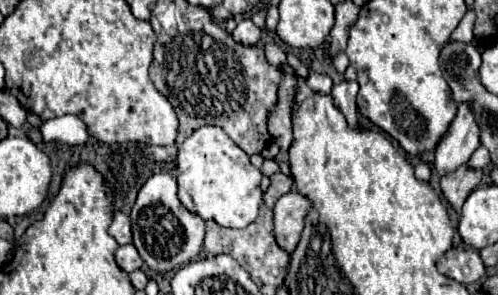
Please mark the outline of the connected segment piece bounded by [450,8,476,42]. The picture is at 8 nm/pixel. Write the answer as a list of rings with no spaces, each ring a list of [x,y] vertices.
[[[470,8],[464,18],[460,20],[460,24],[456,26],[456,30],[452,32],[452,38],[450,40],[458,40],[458,42],[474,42],[474,10]]]

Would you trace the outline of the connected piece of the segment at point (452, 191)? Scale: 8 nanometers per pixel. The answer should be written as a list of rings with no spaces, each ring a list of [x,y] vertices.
[[[460,166],[458,170],[440,178],[442,194],[456,212],[460,212],[468,194],[480,184],[480,178],[482,178],[482,170],[472,170],[468,166]]]

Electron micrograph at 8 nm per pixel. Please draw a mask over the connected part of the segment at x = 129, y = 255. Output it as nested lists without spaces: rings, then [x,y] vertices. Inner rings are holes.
[[[134,244],[120,246],[120,248],[116,250],[116,262],[118,262],[118,266],[120,266],[122,270],[126,270],[126,272],[134,272],[134,270],[138,270],[138,268],[144,264],[144,260],[140,258],[138,250],[134,248]]]

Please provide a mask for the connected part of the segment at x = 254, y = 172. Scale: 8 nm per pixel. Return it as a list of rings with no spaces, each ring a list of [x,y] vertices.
[[[218,126],[198,128],[178,150],[178,198],[202,220],[214,220],[226,228],[246,228],[262,206],[262,172],[252,166],[248,154]]]

